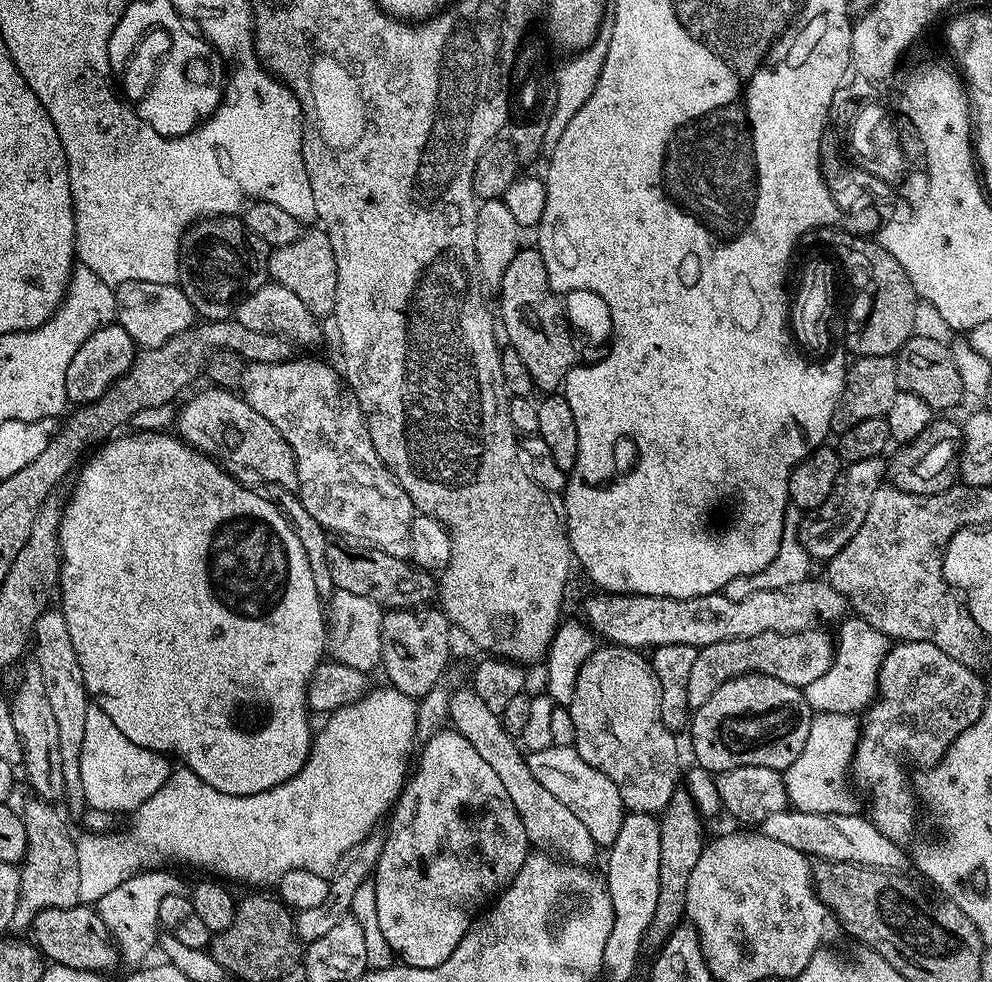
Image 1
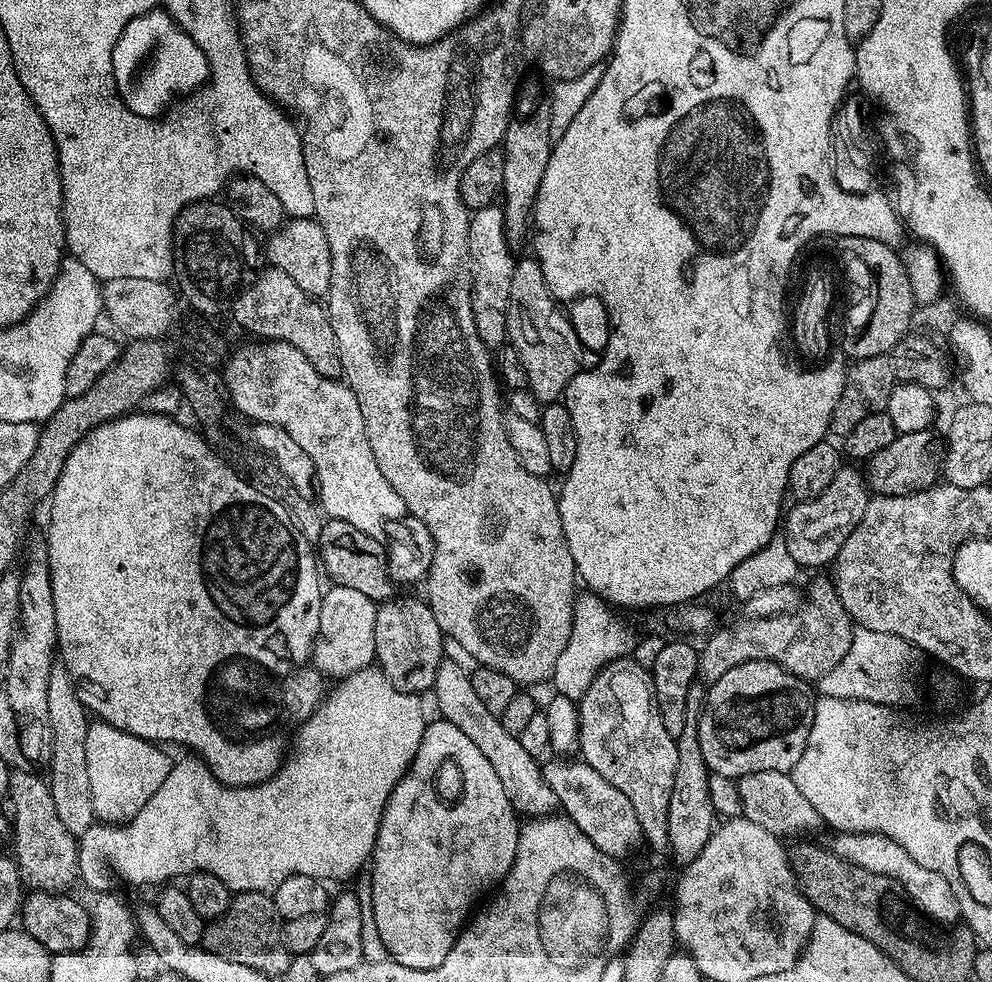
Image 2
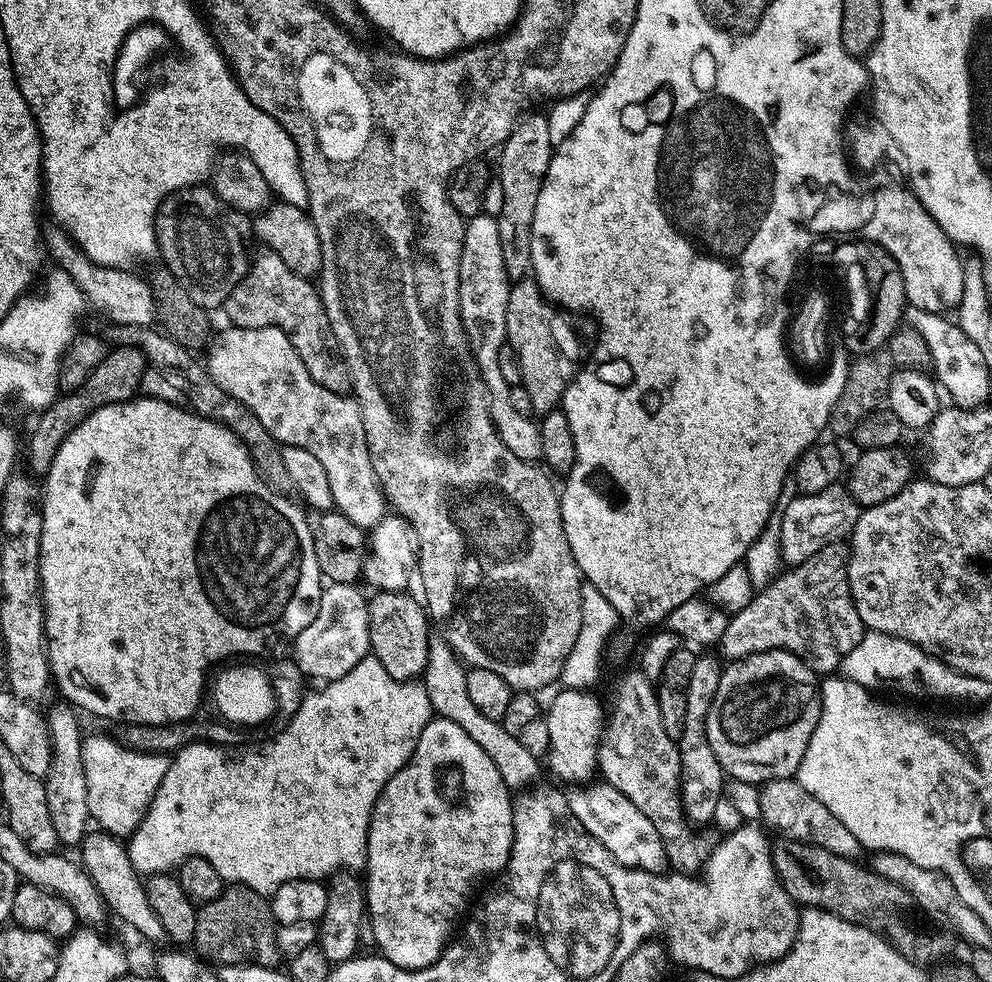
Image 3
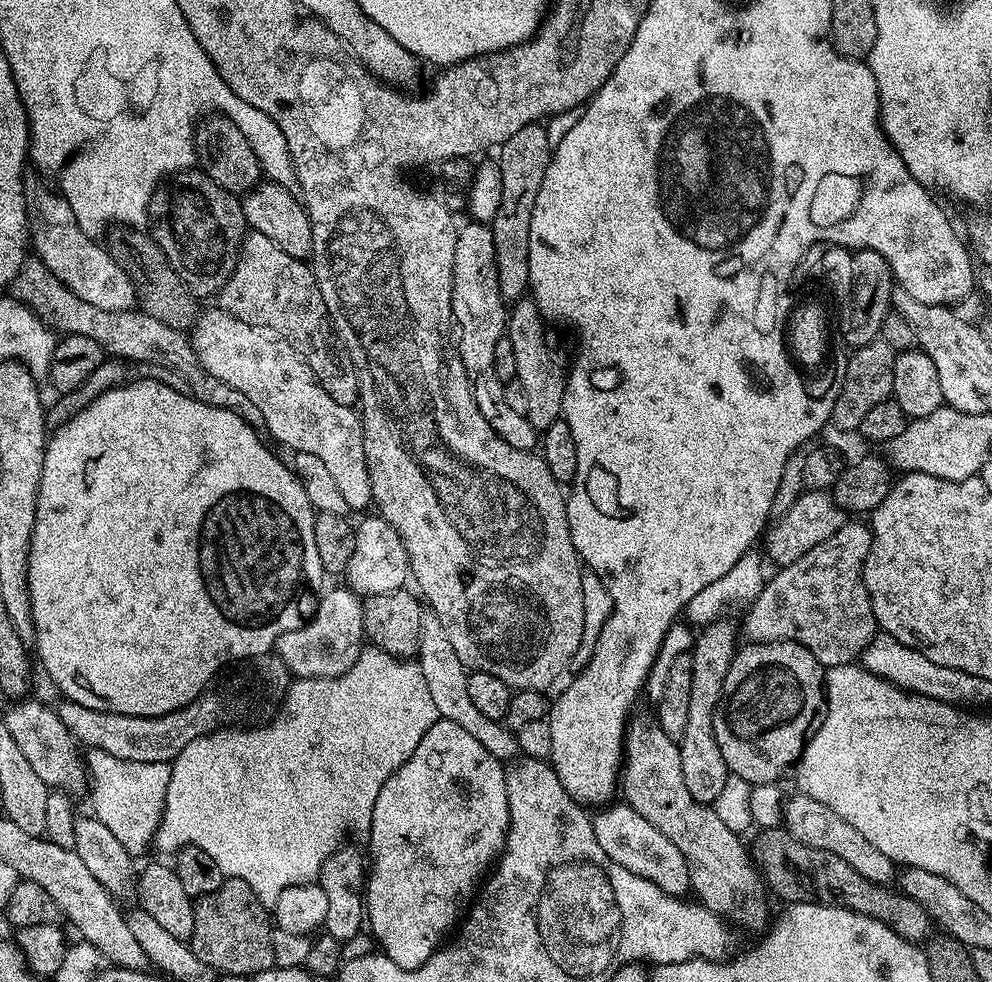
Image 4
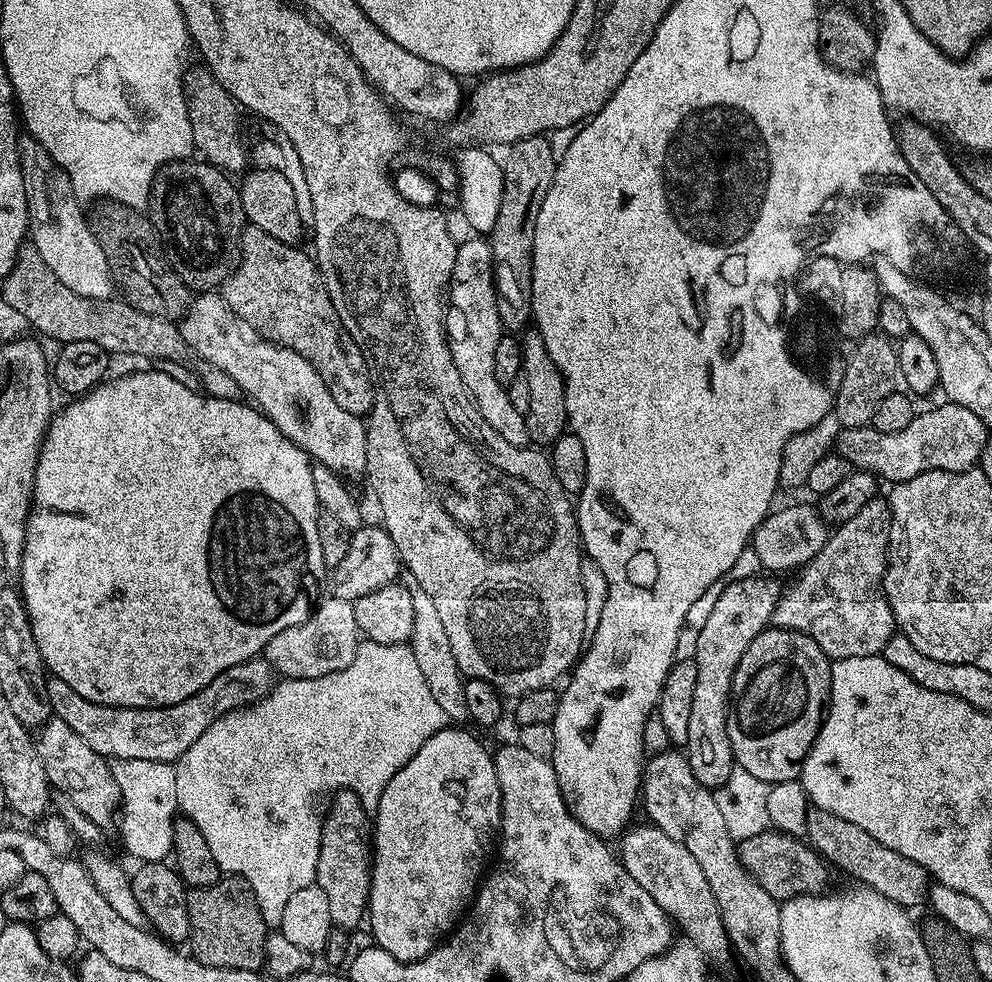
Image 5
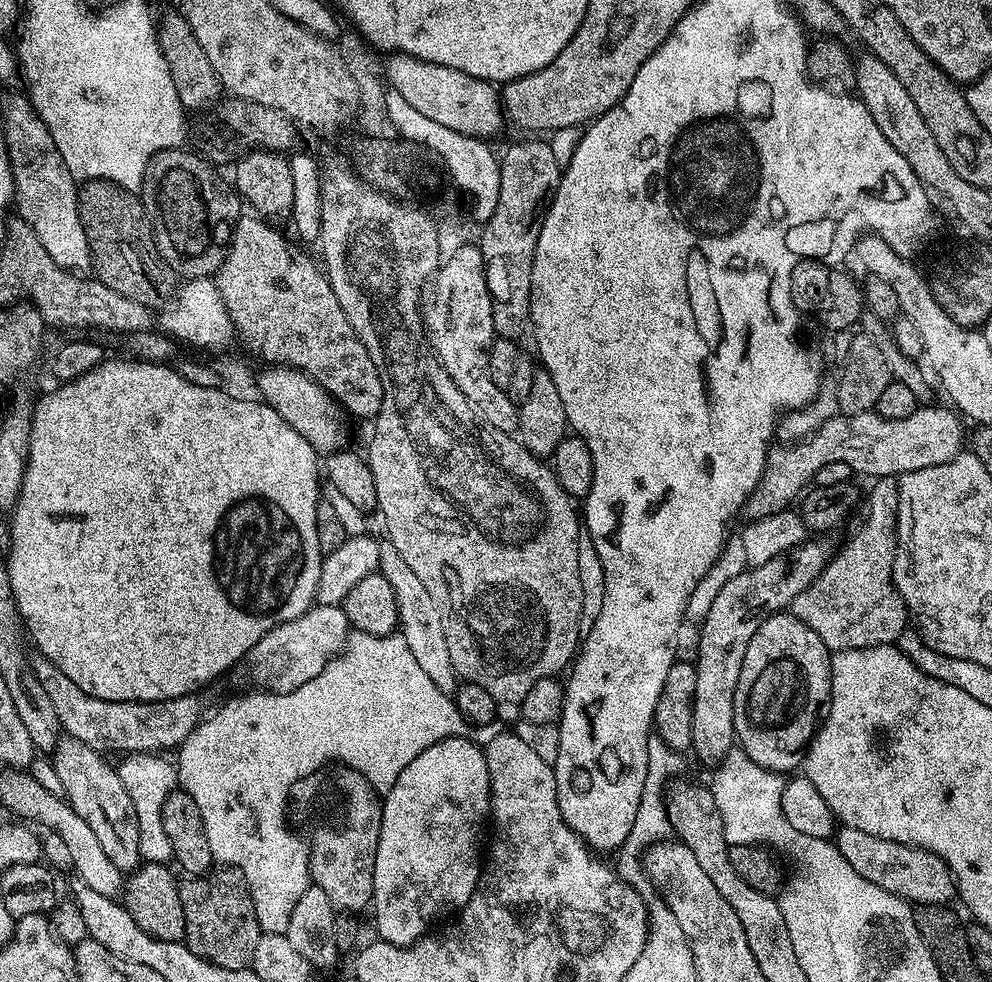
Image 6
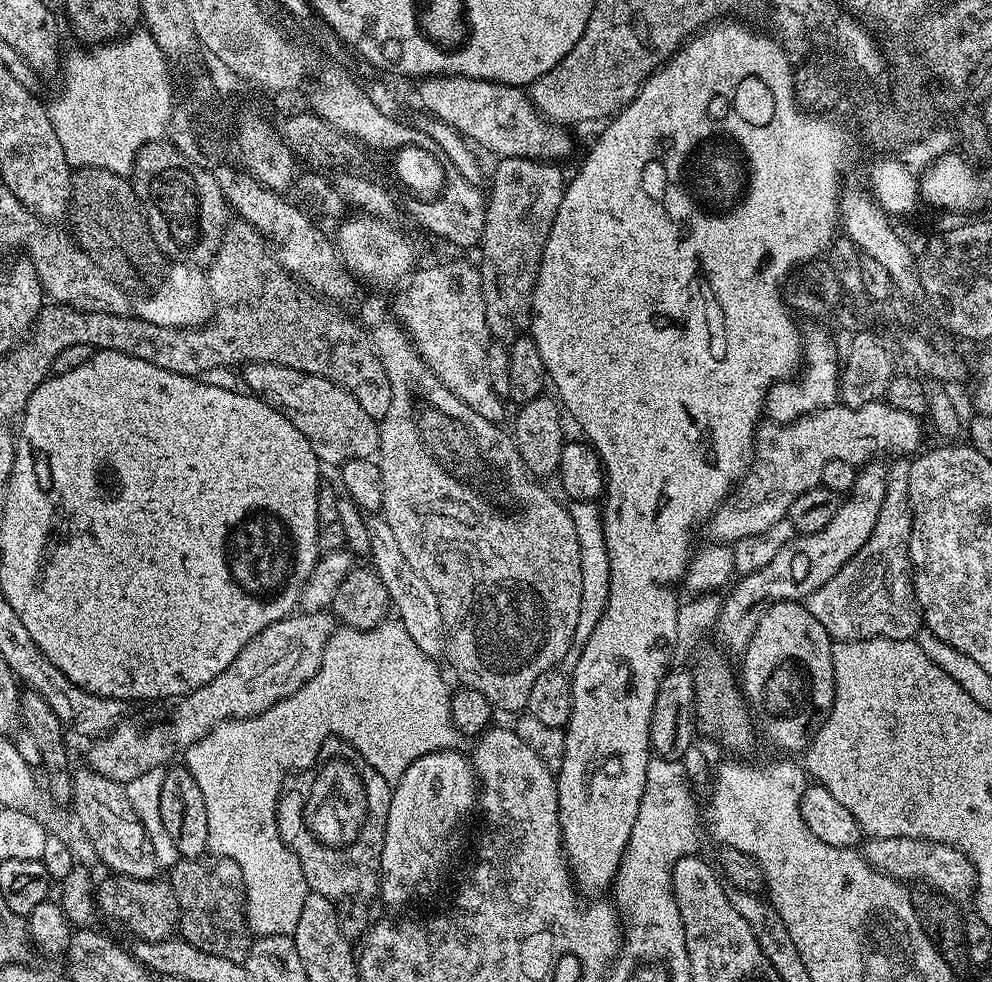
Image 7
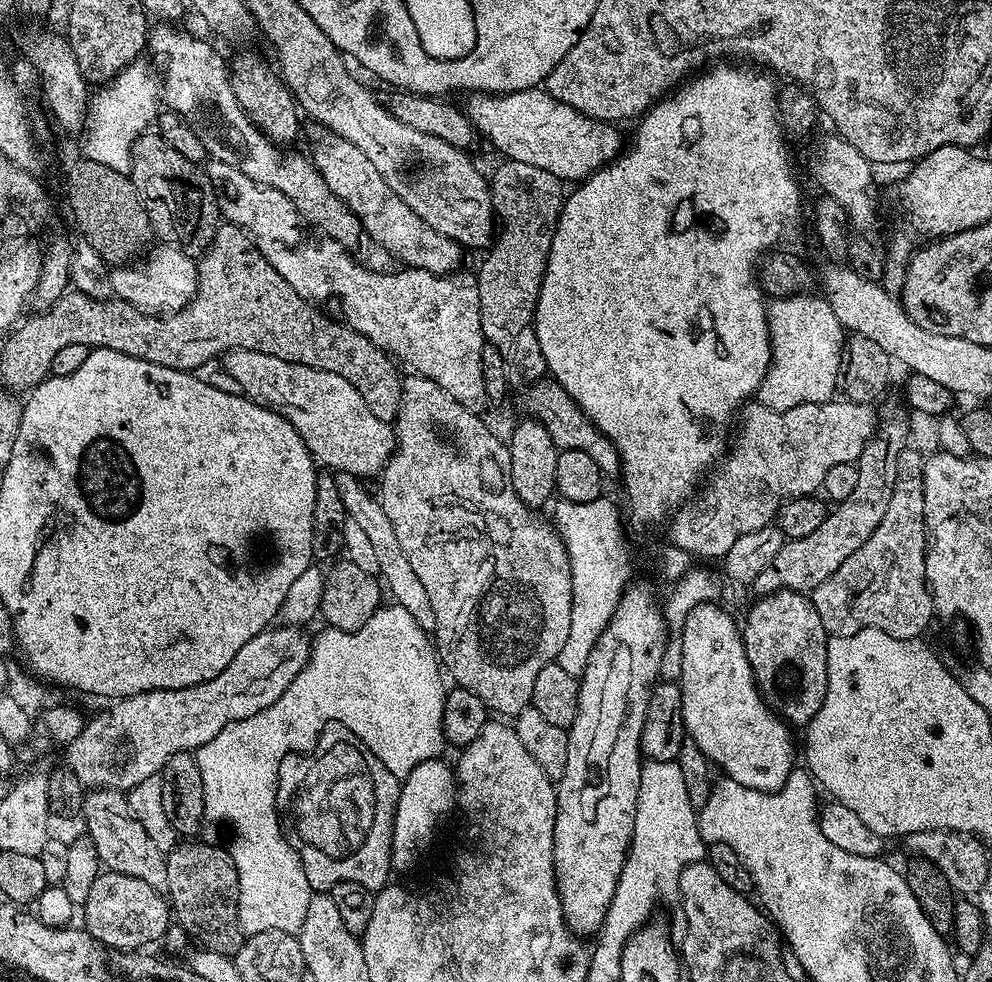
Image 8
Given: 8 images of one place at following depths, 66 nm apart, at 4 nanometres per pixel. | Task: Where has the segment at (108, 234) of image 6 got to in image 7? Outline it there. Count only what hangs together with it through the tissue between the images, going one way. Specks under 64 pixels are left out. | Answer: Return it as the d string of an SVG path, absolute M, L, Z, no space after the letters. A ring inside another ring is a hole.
M101 168L75 169L72 174L71 220L72 228L76 231L75 243L116 284L128 290L136 287L144 288L140 290L152 290L164 279L166 257L154 242L154 234L148 225L148 213L144 211L128 176L119 176Z

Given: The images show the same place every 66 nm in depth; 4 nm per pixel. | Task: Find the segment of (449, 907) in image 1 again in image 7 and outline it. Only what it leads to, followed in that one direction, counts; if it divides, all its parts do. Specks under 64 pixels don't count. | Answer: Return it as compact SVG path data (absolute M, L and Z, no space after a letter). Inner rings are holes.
M449 750L447 752L435 752L426 754L402 774L402 778L395 781L390 798L390 814L386 814L386 838L382 842L382 862L380 863L380 890L379 899L384 899L388 904L412 904L415 900L424 900L427 896L432 896L444 884L444 879L448 876L448 871L452 868L452 859L456 856L456 843L460 840L460 827L468 820L471 812L475 813L478 808L478 781L476 773L472 771L472 762L467 755L463 756L463 751Z

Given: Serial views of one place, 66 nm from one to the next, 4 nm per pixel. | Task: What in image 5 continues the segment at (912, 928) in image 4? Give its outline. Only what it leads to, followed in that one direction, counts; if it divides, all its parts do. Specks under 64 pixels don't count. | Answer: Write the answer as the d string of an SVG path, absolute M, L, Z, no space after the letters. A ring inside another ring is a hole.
M777 830L754 834L737 843L736 853L750 878L754 878L754 882L775 900L783 902L799 896L819 896L829 887L828 861L799 836Z

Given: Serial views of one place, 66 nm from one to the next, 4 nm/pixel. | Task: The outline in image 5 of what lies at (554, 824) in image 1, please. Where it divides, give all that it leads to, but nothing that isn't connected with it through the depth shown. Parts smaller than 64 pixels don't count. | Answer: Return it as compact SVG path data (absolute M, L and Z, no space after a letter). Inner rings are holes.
M409 579L406 587L411 601L414 602L414 628L410 647L418 662L418 670L422 670L422 678L426 678L426 686L430 689L430 695L434 697L434 702L438 702L438 706L442 706L442 710L446 710L449 721L467 721L464 680L458 662L454 662L454 654L450 650L450 638L446 638L442 617L438 615L438 610L434 606L430 594L426 594L426 590L422 590L418 581Z

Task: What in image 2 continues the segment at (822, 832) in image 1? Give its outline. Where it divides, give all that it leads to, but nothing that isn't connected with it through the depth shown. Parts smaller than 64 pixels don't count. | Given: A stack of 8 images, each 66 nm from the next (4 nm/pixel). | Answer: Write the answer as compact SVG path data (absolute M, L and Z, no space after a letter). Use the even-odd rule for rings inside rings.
M842 832L833 837L830 847L834 854L854 862L854 866L862 866L862 870L874 870L874 874L882 874L898 882L912 905L928 919L945 926L955 925L961 919L958 898L954 898L950 882L946 882L942 874L914 862L914 858L910 858L910 853L903 846L898 846L894 838L886 838L877 832Z

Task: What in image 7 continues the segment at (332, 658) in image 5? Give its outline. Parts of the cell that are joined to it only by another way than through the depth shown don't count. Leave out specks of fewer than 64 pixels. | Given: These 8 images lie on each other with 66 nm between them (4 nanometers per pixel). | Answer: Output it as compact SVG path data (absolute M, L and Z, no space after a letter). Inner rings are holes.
M328 610L297 611L266 626L262 634L254 634L254 638L250 638L250 642L238 650L238 658L234 658L234 662L230 662L230 666L226 666L226 670L222 670L214 682L206 682L206 686L194 690L190 695L179 697L175 701L176 709L169 714L168 720L152 724L148 729L135 724L131 718L114 725L108 735L99 737L93 743L96 745L88 752L87 767L127 785L129 780L138 778L138 774L155 768L163 769L175 752L183 753L192 744L197 744L214 726L227 720L244 720L247 716L262 714L318 674L328 639L337 627L333 613Z

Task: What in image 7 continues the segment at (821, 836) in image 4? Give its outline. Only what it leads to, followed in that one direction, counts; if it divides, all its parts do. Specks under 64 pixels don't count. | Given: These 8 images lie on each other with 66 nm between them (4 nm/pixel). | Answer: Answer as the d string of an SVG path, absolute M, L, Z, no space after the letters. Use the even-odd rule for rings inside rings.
M872 838L869 844L862 848L862 855L872 867L895 880L909 882L916 880L921 885L941 892L951 900L964 902L973 895L976 886L976 865L968 861L968 856L959 848L952 848L949 844L935 844L933 840L919 840L918 838Z

